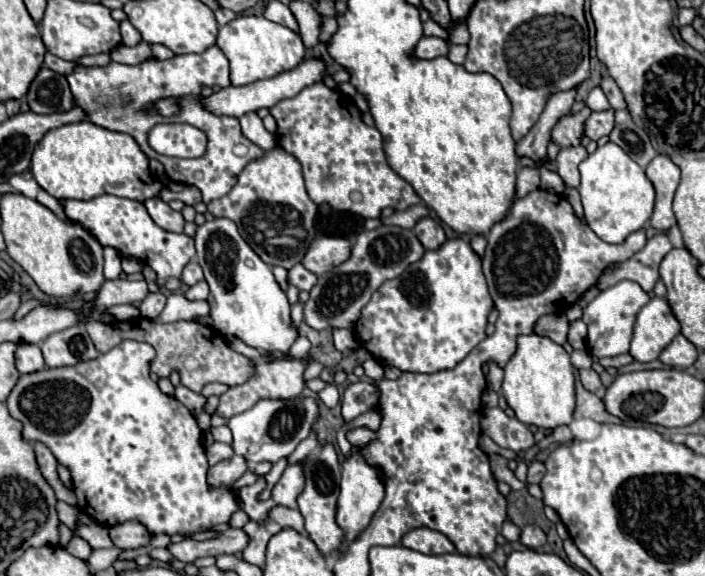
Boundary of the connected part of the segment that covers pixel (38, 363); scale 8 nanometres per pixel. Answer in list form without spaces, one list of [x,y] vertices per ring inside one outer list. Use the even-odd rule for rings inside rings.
[[[18,344],[16,350],[16,368],[20,374],[32,374],[46,368],[42,352],[36,344]]]

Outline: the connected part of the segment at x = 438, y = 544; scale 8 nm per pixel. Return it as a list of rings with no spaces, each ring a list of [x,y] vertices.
[[[416,528],[410,530],[404,538],[402,538],[402,546],[416,550],[416,552],[424,552],[424,554],[446,554],[446,552],[454,552],[454,544],[440,532],[430,530],[430,528]]]

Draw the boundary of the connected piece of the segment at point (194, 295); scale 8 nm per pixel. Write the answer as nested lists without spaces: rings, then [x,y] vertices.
[[[202,280],[202,282],[194,284],[194,286],[190,286],[184,296],[186,296],[188,300],[206,300],[206,298],[208,298],[208,284]]]

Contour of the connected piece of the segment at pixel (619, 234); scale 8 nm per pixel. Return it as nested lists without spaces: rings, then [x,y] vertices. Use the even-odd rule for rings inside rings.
[[[614,142],[598,146],[598,150],[580,164],[580,178],[578,192],[584,206],[586,224],[600,240],[620,244],[632,232],[642,230],[650,220],[654,210],[654,186],[646,178],[644,170]]]

